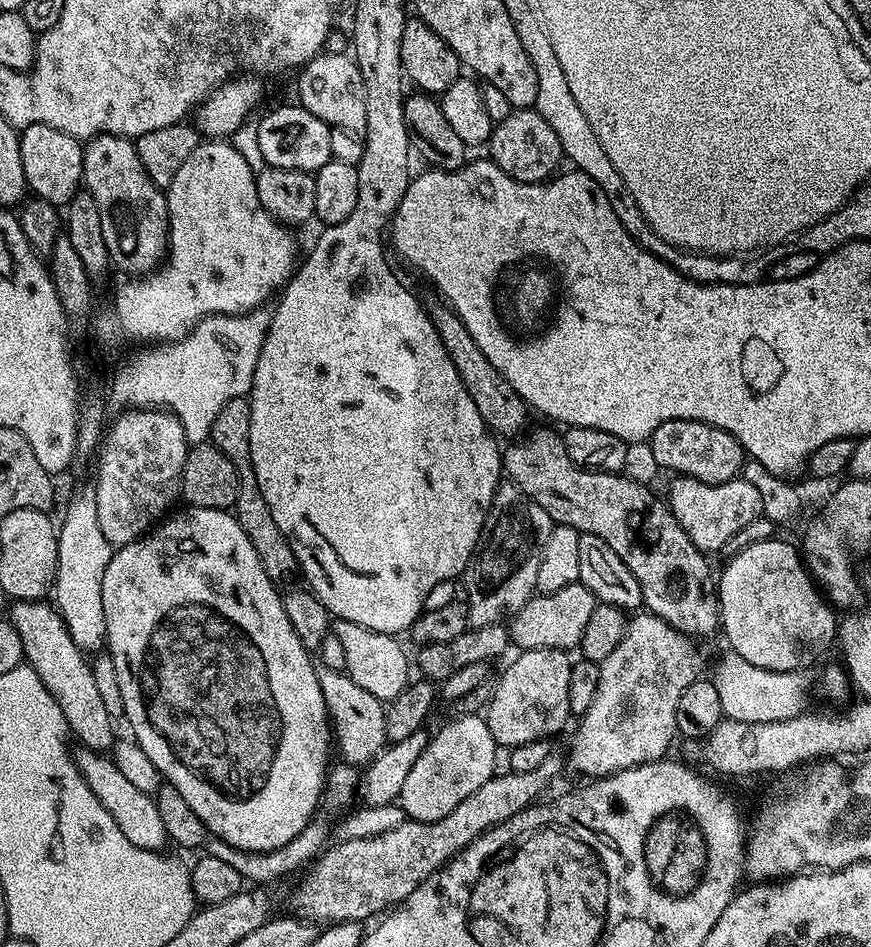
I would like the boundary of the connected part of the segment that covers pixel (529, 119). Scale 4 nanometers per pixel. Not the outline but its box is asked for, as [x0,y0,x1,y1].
[486,107,564,184]

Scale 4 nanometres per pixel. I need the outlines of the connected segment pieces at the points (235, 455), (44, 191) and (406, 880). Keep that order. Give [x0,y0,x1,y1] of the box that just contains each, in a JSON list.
[[210,397,298,582],[20,124,84,206],[288,754,565,926]]

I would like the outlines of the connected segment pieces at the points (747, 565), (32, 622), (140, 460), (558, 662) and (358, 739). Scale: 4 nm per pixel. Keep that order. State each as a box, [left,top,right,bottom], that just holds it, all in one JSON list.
[[718,538,838,672],[10,599,114,754],[94,407,190,548],[486,650,573,749],[317,667,387,766]]

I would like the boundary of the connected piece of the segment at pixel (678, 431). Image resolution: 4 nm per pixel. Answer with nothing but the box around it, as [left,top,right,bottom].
[646,420,744,484]

